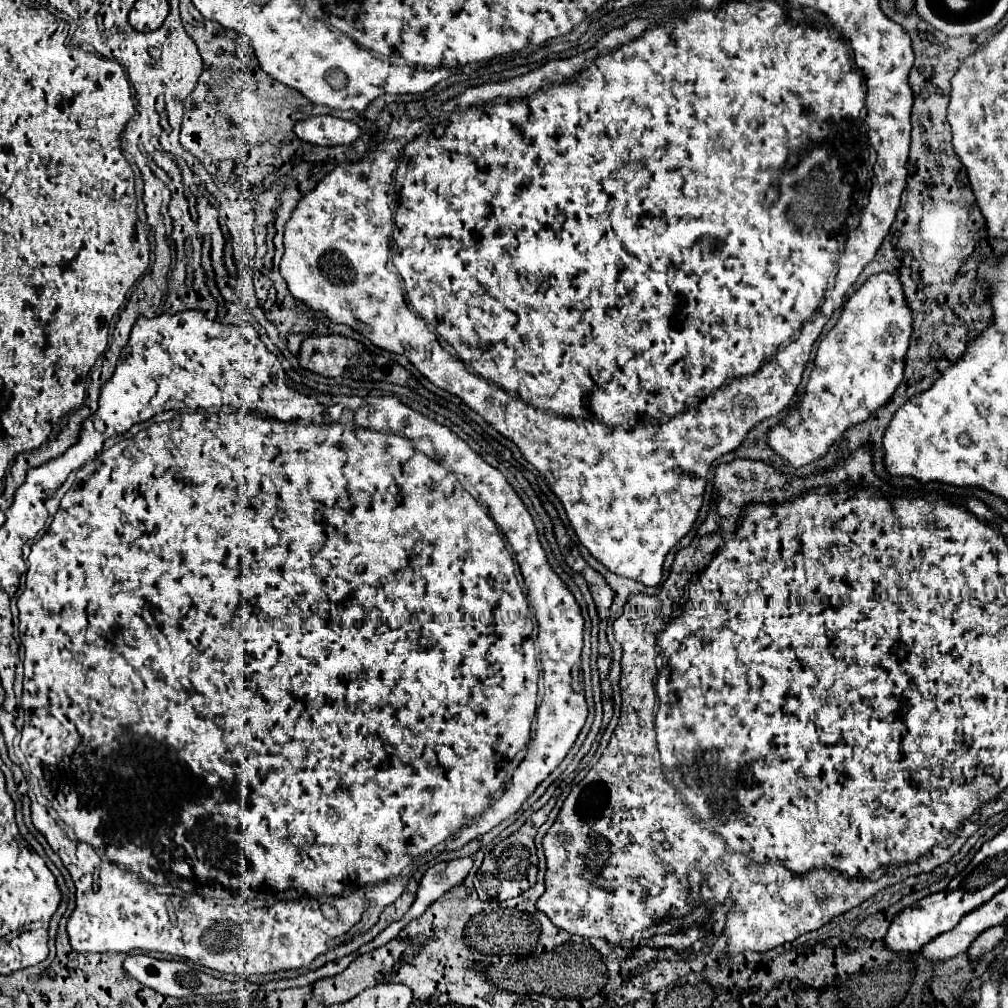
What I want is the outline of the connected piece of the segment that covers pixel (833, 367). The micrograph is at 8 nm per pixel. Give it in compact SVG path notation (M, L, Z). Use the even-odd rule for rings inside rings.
M877 273L871 275L845 303L843 313L837 321L837 325L827 333L827 337L819 343L815 369L811 371L807 393L801 401L801 423L797 427L787 429L785 425L775 425L767 431L767 443L769 447L791 467L803 467L809 465L831 449L833 443L841 439L841 435L857 425L869 419L869 415L885 405L897 387L903 381L903 369L905 369L905 353L909 349L909 337L913 333L913 311L905 299L903 285L899 281L899 275L895 273Z

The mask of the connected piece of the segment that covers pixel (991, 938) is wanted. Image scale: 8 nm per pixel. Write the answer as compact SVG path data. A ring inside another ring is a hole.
M999 925L995 929L989 929L989 931L981 933L977 941L973 941L973 945L969 947L967 953L971 957L981 957L985 951L991 951L1003 939L1003 935L1005 935L1005 925Z

